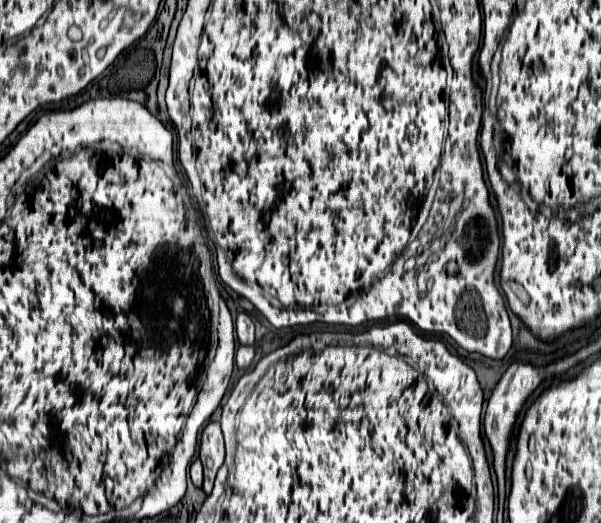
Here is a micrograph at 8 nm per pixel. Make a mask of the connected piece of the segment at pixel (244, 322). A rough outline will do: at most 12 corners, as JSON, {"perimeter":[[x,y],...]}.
{"perimeter":[[245,312],[237,316],[239,344],[255,342],[255,326]]}

